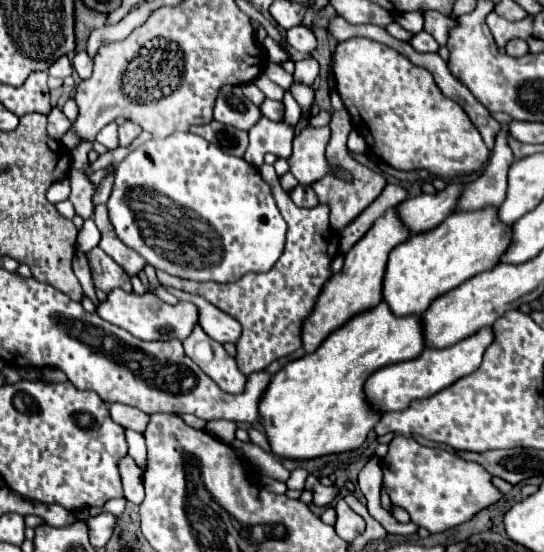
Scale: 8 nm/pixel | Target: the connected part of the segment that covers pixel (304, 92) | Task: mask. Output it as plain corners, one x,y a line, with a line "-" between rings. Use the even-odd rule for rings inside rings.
294,84
290,88
294,100
298,102
300,110
302,110
302,118
308,122
312,118
312,112
310,112
310,106
312,106
312,100
314,100
314,90
308,88
308,86
302,86
302,84

